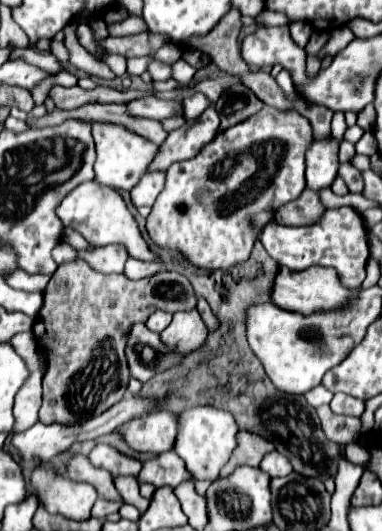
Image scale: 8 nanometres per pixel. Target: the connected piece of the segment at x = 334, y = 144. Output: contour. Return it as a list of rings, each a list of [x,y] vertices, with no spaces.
[[[330,136],[328,142],[314,142],[310,144],[310,150],[306,150],[306,186],[314,192],[320,188],[326,188],[334,182],[338,174],[338,146],[340,142]]]

